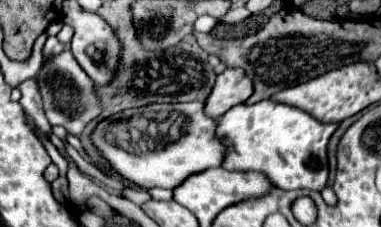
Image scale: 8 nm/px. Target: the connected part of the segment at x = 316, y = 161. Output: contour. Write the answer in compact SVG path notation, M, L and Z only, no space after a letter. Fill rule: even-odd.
M261 100L253 106L249 104L239 104L233 106L227 114L219 118L219 128L217 136L221 136L221 142L229 146L229 156L225 156L225 170L255 170L255 172L265 172L265 176L271 180L273 186L281 190L315 190L321 192L327 186L329 178L329 162L327 162L327 144L337 130L337 122L319 122L311 114L301 112L295 106L281 104L275 100Z

